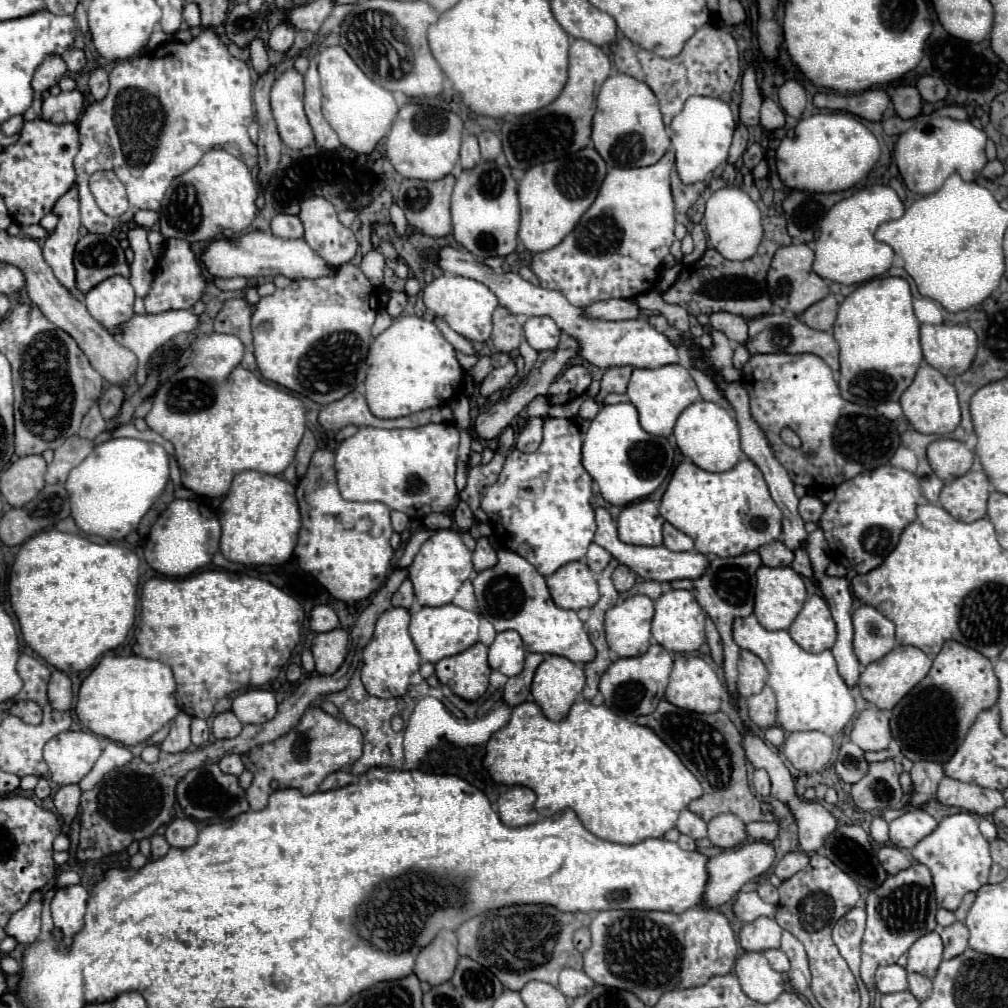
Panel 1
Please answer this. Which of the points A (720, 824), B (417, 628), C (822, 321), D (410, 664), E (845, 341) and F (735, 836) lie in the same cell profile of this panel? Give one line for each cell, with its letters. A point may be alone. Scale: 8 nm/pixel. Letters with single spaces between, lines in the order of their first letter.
A F
B
C
D
E

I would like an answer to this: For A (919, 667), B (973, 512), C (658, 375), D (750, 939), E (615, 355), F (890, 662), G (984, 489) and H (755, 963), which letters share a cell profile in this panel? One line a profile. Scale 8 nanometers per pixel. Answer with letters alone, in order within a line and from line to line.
A F
B G
C
D
E
H

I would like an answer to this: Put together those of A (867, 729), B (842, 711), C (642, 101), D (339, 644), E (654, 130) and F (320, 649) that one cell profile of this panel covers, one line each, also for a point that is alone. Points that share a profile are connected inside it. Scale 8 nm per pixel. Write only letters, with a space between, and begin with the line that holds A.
A
B
C E
D F

